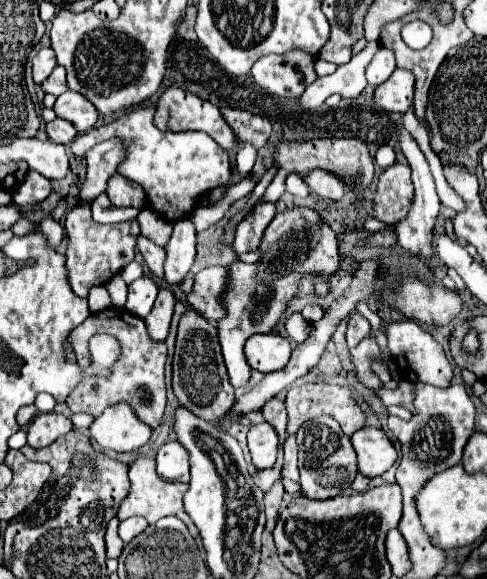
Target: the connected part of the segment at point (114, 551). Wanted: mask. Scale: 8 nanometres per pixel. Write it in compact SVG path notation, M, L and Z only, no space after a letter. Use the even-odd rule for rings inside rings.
M114 517L110 523L108 523L108 529L106 529L106 547L108 547L108 557L118 557L122 553L122 539L118 537L118 519Z

